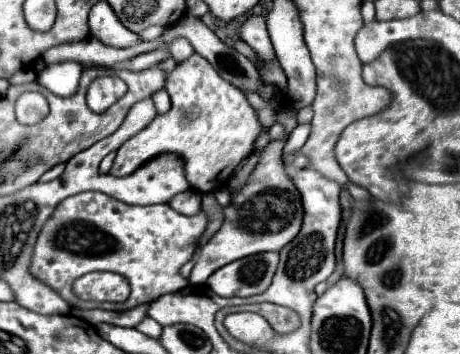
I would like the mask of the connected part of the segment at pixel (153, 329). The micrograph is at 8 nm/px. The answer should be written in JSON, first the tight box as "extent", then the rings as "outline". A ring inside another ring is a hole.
{"extent":[137,316,161,338],"outline":[[[147,316],[141,324],[137,324],[137,330],[143,332],[143,334],[147,334],[147,336],[151,336],[151,338],[157,338],[161,334],[161,324]]]}

